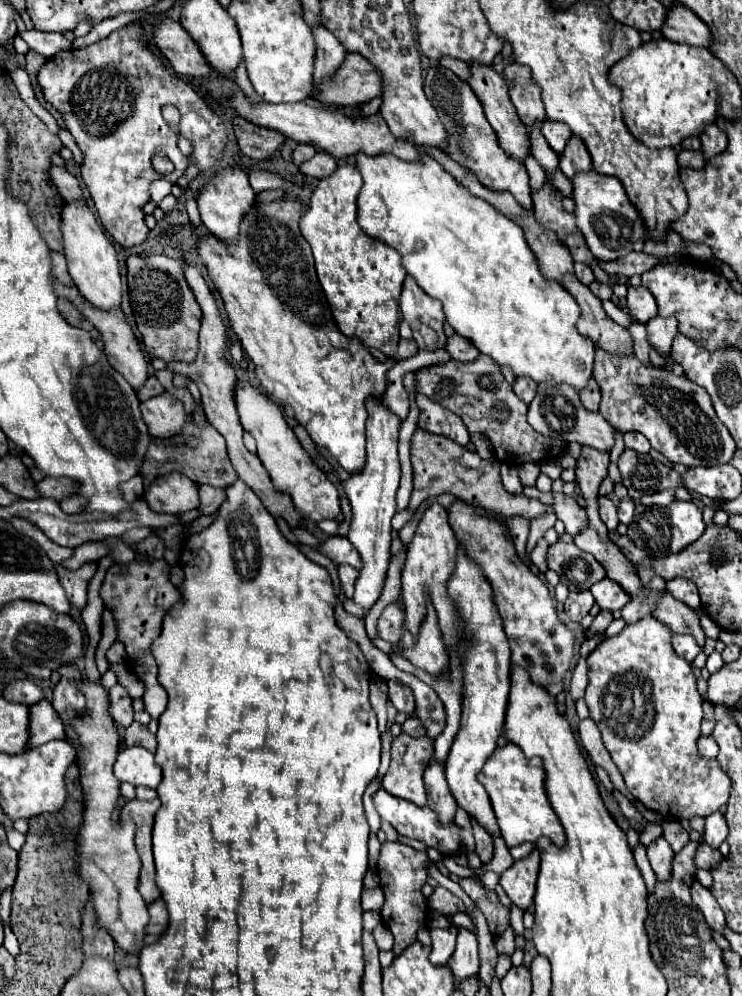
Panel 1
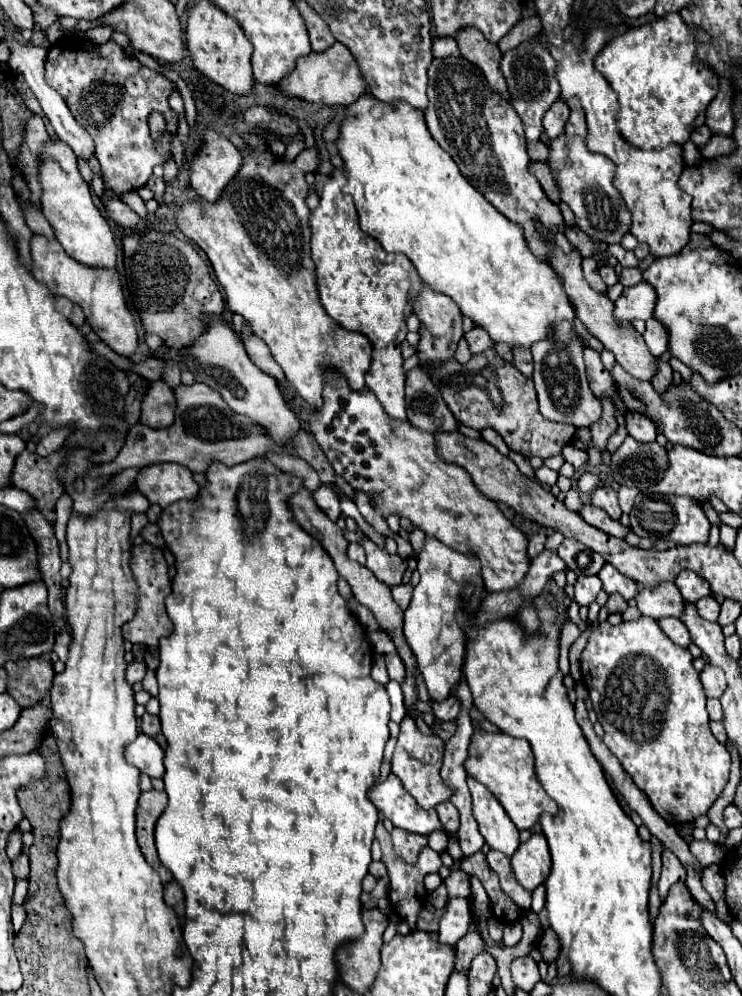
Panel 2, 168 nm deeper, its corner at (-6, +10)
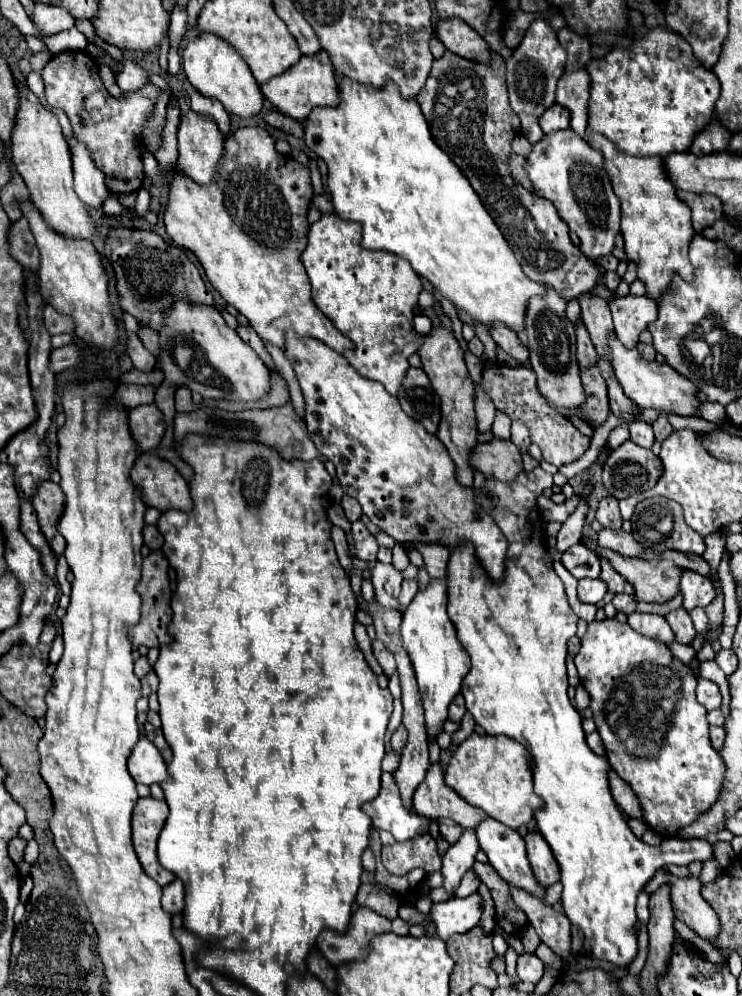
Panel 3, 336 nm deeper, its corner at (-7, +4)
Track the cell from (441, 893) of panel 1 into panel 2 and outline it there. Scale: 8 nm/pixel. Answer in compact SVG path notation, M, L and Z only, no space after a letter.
M453 870L449 878L445 878L445 886L449 898L469 898L469 876L461 870Z

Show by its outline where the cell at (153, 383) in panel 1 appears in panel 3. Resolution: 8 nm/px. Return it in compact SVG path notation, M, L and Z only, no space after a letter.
M42 482L38 494L32 498L32 506L36 508L38 514L38 524L42 528L42 534L50 548L54 548L56 556L62 556L66 542L56 530L58 524L58 514L62 514L62 488L54 482Z

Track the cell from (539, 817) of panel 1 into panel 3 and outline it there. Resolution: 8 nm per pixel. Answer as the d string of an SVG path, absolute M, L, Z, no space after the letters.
M476 732L468 736L454 750L444 780L468 804L482 808L488 816L506 824L508 828L528 824L534 816L534 810L542 808L542 800L532 790L528 752L522 744L508 736L480 736Z

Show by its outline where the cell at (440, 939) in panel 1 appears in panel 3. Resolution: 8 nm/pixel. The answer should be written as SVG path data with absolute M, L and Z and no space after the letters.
M478 892L470 898L450 898L438 904L432 904L432 922L436 924L436 934L446 940L454 934L464 934L480 922L482 916L482 898Z

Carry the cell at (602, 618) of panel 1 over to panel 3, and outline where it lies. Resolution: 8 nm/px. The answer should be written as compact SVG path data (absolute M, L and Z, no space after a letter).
M616 594L612 604L616 606L616 610L622 610L626 614L632 614L636 610L636 598L630 594Z

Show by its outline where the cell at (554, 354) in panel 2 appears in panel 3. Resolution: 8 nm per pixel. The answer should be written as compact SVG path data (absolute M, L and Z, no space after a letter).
M546 286L546 294L542 298L530 298L524 330L518 332L518 338L530 352L530 366L538 376L538 390L542 396L560 408L580 412L584 404L584 390L578 374L574 324L566 316L566 300L554 292L552 286Z

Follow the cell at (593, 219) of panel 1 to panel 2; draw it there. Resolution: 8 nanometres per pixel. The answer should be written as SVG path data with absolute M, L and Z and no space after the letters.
M565 134L551 140L549 152L549 166L557 178L561 200L567 202L573 210L577 226L593 240L605 244L621 244L623 236L631 230L631 212L627 210L625 200L621 200L621 194L613 184L615 164L609 162L607 156L589 152L583 140L569 140Z

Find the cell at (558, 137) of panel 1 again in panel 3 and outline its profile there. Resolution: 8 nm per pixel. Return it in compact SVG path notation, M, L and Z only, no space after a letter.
M550 106L542 116L540 116L540 128L544 132L554 132L570 126L570 112L564 106Z

